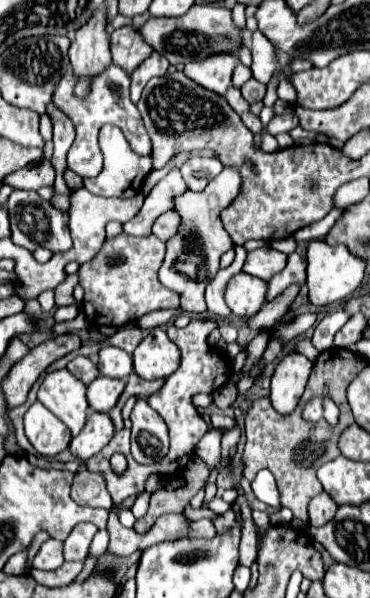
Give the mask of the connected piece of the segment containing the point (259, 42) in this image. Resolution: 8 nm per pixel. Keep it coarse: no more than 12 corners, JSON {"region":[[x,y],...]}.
{"region":[[252,37],[252,75],[268,83],[280,69],[270,39]]}

